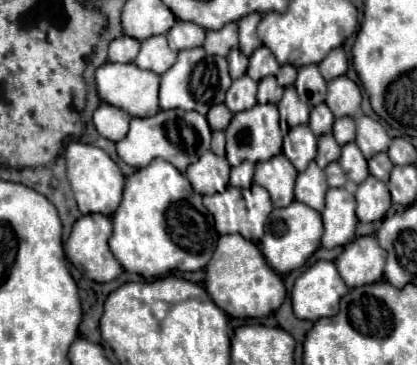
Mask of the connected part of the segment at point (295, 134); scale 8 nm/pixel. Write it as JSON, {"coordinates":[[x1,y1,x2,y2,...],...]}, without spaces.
{"coordinates":[[295,126,283,140,283,154,301,172,317,154,317,138,309,126]]}

